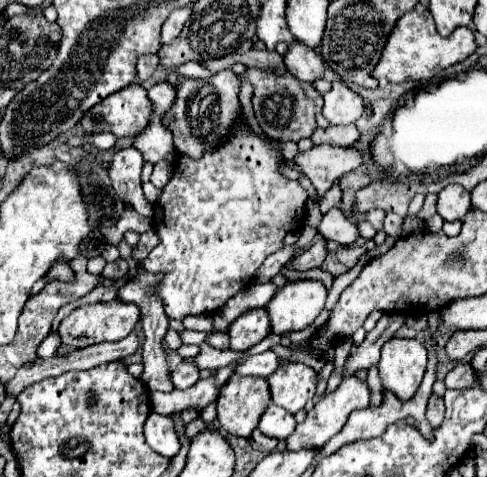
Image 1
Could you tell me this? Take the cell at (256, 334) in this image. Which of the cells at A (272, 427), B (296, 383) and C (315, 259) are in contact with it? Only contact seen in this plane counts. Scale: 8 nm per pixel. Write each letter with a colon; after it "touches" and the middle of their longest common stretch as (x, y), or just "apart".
A: apart
B: apart
C: apart

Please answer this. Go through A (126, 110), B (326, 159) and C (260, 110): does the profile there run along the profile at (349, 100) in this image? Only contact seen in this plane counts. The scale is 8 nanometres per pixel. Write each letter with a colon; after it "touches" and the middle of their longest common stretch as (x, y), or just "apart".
A: apart
B: apart
C: touches (322, 103)

